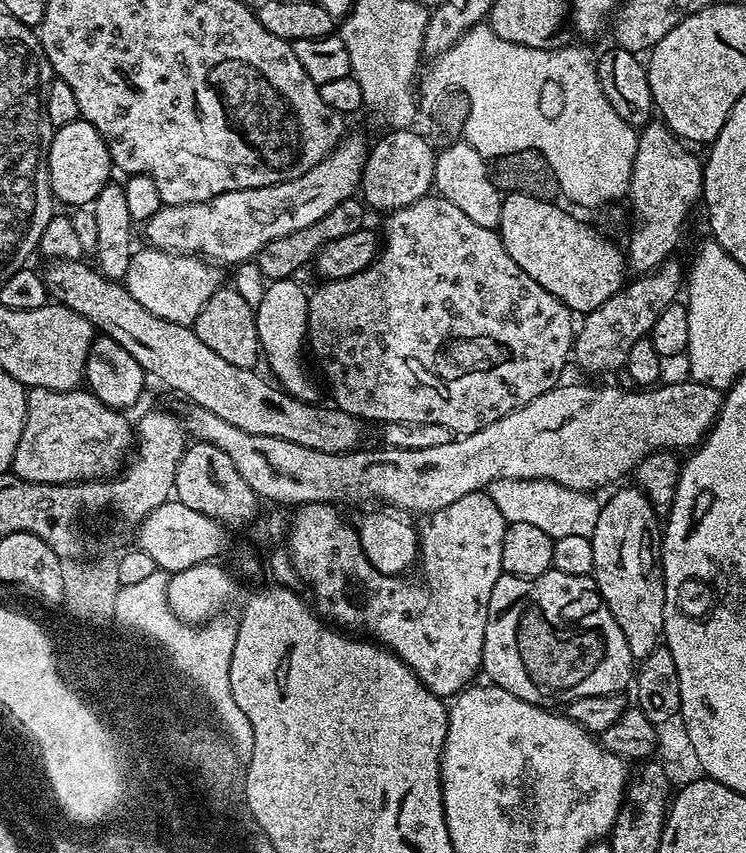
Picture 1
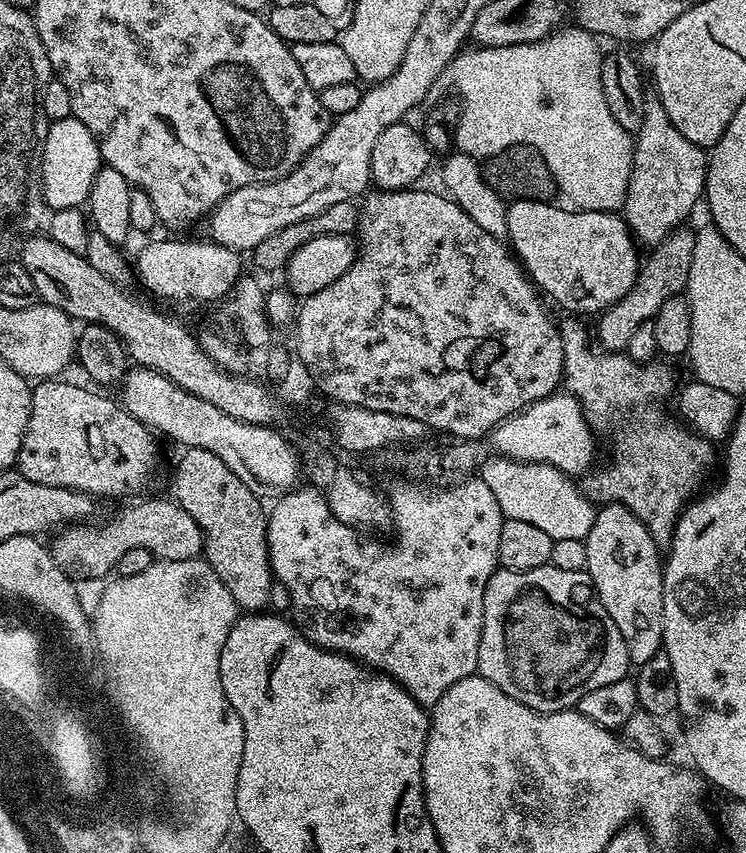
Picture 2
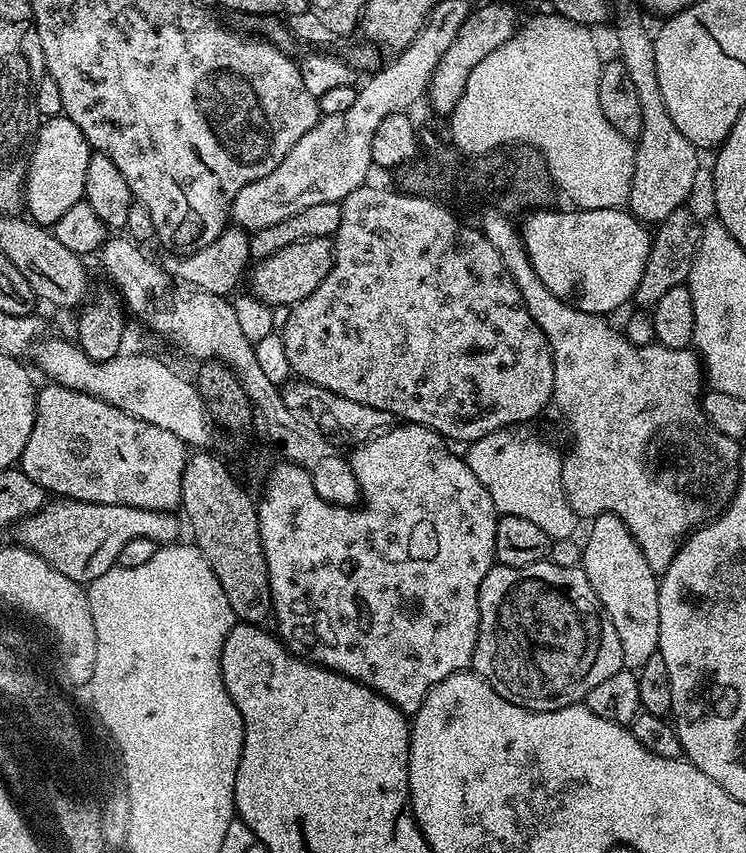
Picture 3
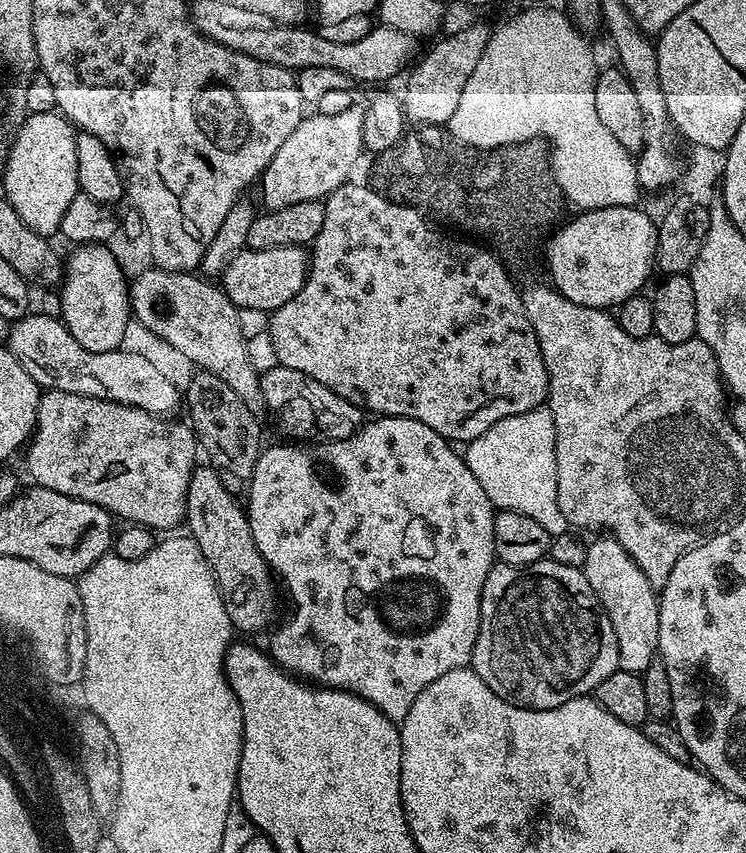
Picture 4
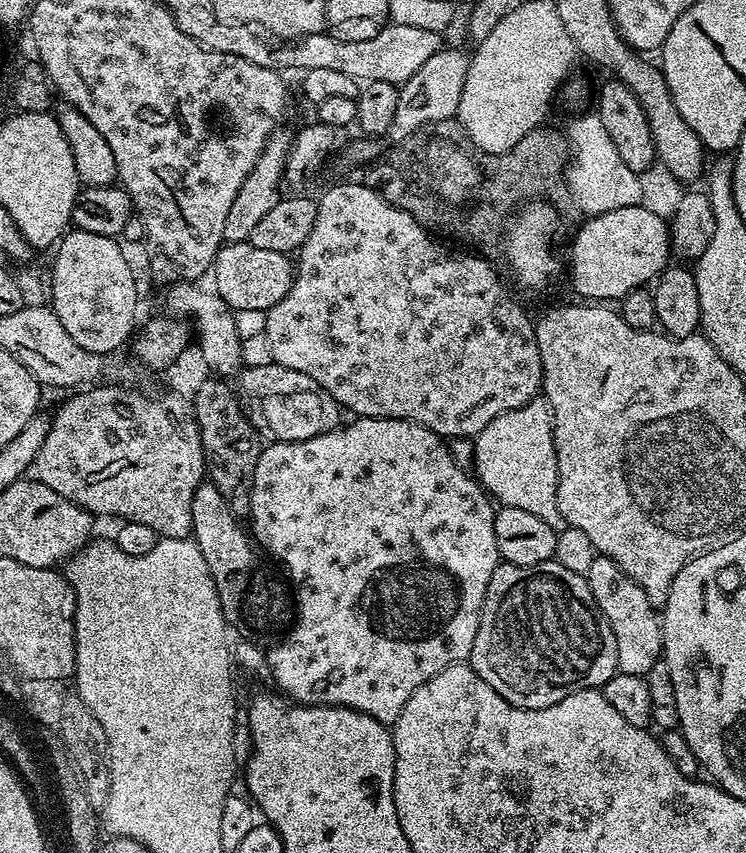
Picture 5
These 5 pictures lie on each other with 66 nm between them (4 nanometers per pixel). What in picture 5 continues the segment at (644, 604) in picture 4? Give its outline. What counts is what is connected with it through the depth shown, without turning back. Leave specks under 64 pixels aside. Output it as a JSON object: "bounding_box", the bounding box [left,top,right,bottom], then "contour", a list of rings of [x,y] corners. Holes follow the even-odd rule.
{"bounding_box":[586,555,664,677],"contour":[[[597,555],[596,560],[590,562],[586,579],[600,613],[606,618],[610,630],[614,630],[619,671],[647,677],[650,666],[654,666],[654,662],[661,659],[664,651],[662,620],[657,609],[653,608],[650,598],[646,598],[642,586],[634,583],[610,558]]]}

